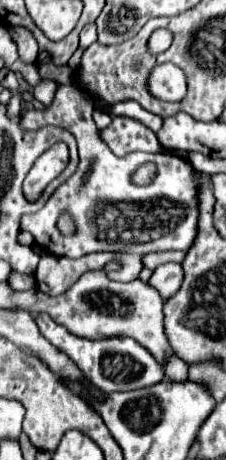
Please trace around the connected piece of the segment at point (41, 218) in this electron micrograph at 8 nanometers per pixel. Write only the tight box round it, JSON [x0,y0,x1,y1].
[22,85,198,257]

